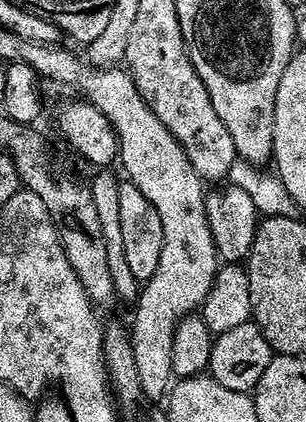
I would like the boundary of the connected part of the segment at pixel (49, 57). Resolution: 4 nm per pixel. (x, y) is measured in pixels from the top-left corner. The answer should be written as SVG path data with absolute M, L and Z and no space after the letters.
M21 41L18 47L18 62L29 64L40 79L49 77L60 85L69 85L77 89L79 96L88 104L98 107L114 127L118 138L118 161L124 164L127 180L150 199L154 211L158 211L158 219L162 219L162 255L158 259L158 267L149 281L143 282L138 296L134 302L136 314L130 324L130 336L134 347L134 364L138 367L138 379L142 382L142 391L150 399L163 398L169 392L174 381L172 372L172 344L174 343L174 331L176 325L183 317L189 316L193 311L203 306L206 295L216 278L218 268L218 256L215 241L211 237L210 223L207 222L207 203L205 201L206 185L200 180L200 176L194 171L190 159L186 159L184 148L162 127L158 115L150 111L144 97L134 87L134 79L123 68L101 67L93 65L91 61L63 49L63 44L37 45L34 41Z

